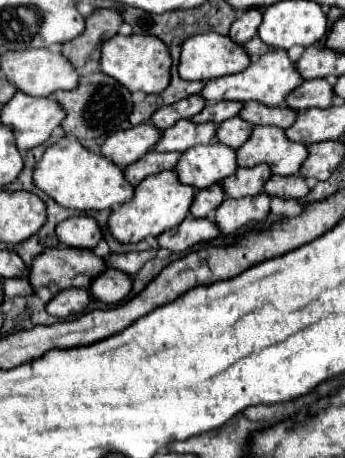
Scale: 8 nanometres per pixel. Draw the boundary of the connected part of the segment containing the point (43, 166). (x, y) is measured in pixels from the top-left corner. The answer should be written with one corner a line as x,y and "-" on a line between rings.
60,138
56,144
48,146
42,154
40,162
34,168
34,184
46,192
54,202
62,208
78,210
78,212
92,212
92,210
112,210
128,202
134,194
134,188
128,186
122,168
112,166
108,158
86,150
74,138

